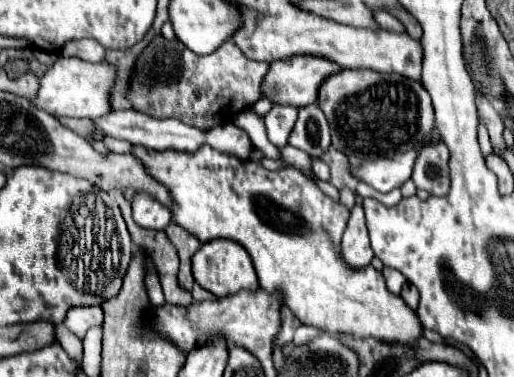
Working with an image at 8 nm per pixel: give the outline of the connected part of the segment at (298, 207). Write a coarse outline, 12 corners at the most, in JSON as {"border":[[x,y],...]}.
{"border":[[210,146],[132,152],[202,242],[334,338],[406,344],[418,314],[372,266],[350,212],[294,168]]}

